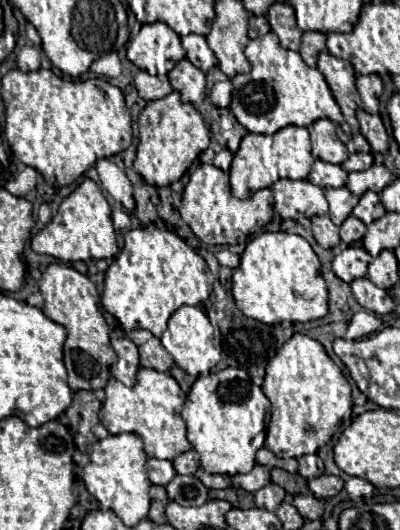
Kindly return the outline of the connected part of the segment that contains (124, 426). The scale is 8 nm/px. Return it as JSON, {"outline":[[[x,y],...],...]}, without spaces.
{"outline":[[[140,367],[136,375],[136,385],[126,387],[116,379],[110,379],[104,387],[106,399],[102,405],[100,421],[110,435],[134,433],[142,439],[144,451],[148,457],[172,461],[176,455],[190,451],[192,445],[186,439],[186,423],[180,417],[186,393],[180,389],[176,379],[170,373],[160,373],[156,369]]]}

